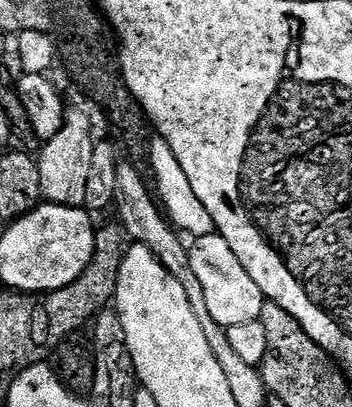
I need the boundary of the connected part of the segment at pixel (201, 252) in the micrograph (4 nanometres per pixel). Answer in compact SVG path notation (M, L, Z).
M214 232L198 238L195 248L189 251L189 267L203 288L209 315L220 326L251 324L260 319L267 301L265 293L255 280L251 280L251 276L247 276L247 268L243 268L235 252L231 252L231 244L227 244L222 234Z

